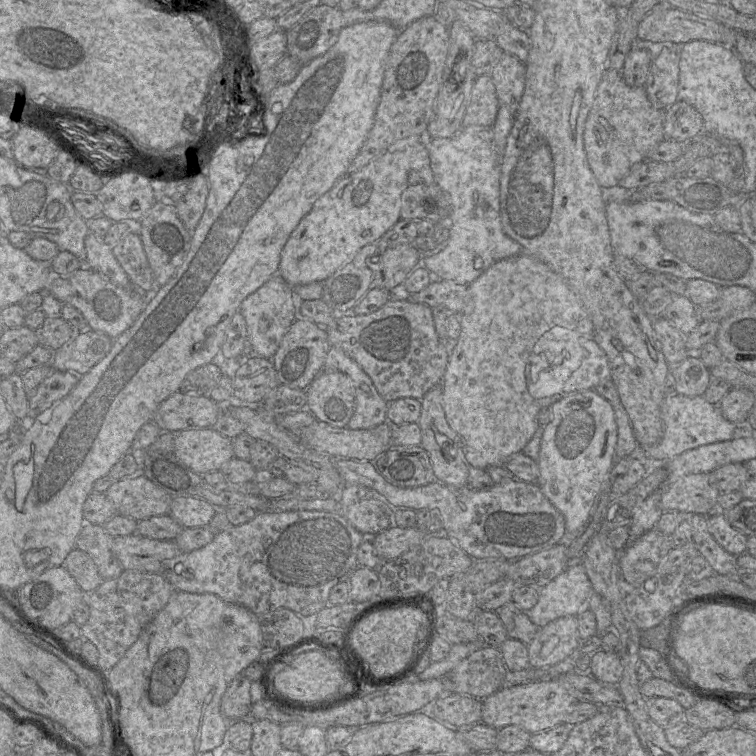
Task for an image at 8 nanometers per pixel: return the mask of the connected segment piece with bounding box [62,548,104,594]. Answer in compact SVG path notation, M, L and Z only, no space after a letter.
M72 549L62 566L75 579L78 586L86 594L97 589L104 581L92 558L82 550Z

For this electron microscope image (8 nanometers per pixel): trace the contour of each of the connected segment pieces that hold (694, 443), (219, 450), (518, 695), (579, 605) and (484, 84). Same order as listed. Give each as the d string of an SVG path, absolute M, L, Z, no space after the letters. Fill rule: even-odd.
M681 394L666 396L661 403L661 418L663 421L661 440L653 446L642 448L647 457L658 460L669 460L701 445L731 440L738 428L736 424L725 419L718 404L707 402L703 396L689 397Z
M212 428L187 429L174 433L176 455L199 475L217 471L234 458L232 439Z
M555 679L519 685L504 685L482 700L481 722L495 729L516 725L534 734L563 723L569 706L575 702L580 701L575 700Z
M581 562L569 566L539 590L536 605L526 611L538 627L563 616L577 616L587 607L592 585Z
M489 74L478 76L472 88L470 102L465 111L461 127L471 125L492 127L498 107L499 103L492 77Z

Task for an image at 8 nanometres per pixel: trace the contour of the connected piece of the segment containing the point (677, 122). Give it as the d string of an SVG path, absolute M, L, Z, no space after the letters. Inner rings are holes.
M677 100L664 112L665 139L690 142L702 133L703 125L701 114L685 101Z

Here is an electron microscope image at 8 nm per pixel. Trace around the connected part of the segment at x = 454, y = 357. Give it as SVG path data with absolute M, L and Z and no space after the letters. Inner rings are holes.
M527 253L502 259L494 263L477 279L471 282L468 285L465 305L460 315L460 335L450 345L448 365L440 384L442 389L442 404L449 426L461 439L464 458L467 464L486 470L491 466L503 465L512 454L521 452L539 426L537 415L541 408L551 407L553 403L566 396L562 392L563 387L571 374L579 368L585 358L585 351L579 343L579 339L582 335L592 335L594 326L582 303L564 278L552 270L545 262ZM532 352L537 355L544 354L544 359L548 361L548 367L539 373L537 381L529 381L528 385L525 370L529 364L529 357Z

